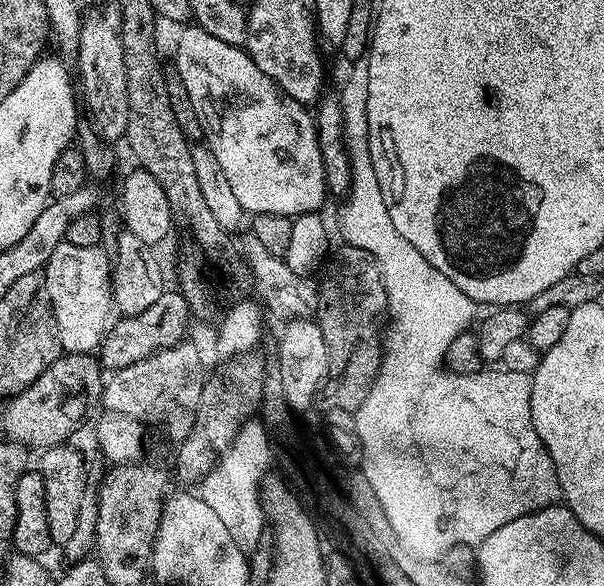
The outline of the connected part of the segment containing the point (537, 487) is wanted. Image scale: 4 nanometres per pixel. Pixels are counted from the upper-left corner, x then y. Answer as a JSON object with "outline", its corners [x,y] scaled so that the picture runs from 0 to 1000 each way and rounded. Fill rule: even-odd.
{"outline":[[[598,101],[581,106],[576,133],[570,138],[570,147],[560,157],[560,171],[566,183],[568,246],[575,254],[578,285],[581,288],[581,316],[575,323],[573,334],[568,338],[570,352],[563,357],[563,391],[570,396],[568,410],[586,422],[604,423],[614,432],[624,445],[629,459],[632,483],[639,497],[642,512],[642,532],[639,536],[639,560],[632,568],[632,608],[629,611],[629,638],[619,647],[613,667],[606,674],[606,688],[593,695],[586,706],[589,713],[589,734],[596,751],[596,778],[593,782],[594,799],[599,802],[604,817],[619,831],[619,845],[639,879],[646,886],[646,899],[659,906],[656,918],[664,933],[679,945],[680,951],[690,951],[695,957],[724,957],[727,951],[743,944],[747,937],[757,937],[762,930],[776,933],[791,933],[825,899],[838,899],[838,892],[851,892],[873,875],[889,875],[892,869],[916,867],[929,853],[927,826],[924,811],[917,804],[917,790],[911,783],[904,763],[891,749],[891,735],[884,735],[884,722],[877,708],[877,667],[881,666],[881,645],[873,637],[838,637],[826,628],[815,626],[810,633],[796,633],[785,638],[755,638],[737,625],[737,609],[740,594],[757,572],[768,567],[780,556],[780,548],[790,546],[788,527],[790,515],[780,514],[732,462],[725,462],[702,437],[692,422],[682,420],[674,408],[666,408],[659,401],[652,379],[646,375],[646,360],[639,360],[639,346],[632,340],[632,326],[626,319],[626,299],[619,299],[619,285],[613,271],[613,244],[609,242],[609,198],[606,196],[606,162],[609,160],[609,106]]]}

